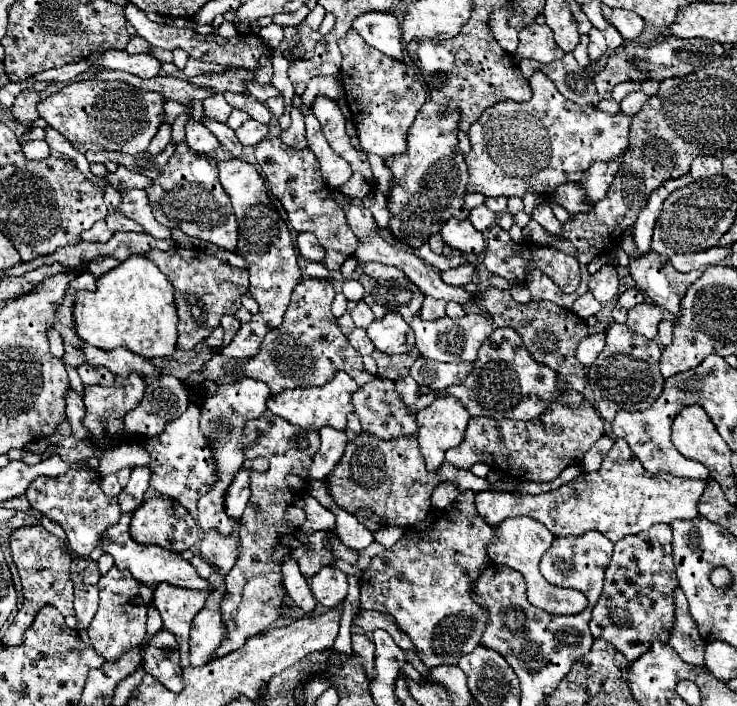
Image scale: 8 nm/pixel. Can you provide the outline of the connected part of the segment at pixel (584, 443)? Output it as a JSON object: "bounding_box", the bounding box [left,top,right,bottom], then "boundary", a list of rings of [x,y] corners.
{"bounding_box":[446,400,604,482],"boundary":[[[584,400],[578,408],[552,402],[546,412],[534,422],[494,420],[484,416],[470,418],[460,446],[450,448],[446,452],[446,460],[464,470],[468,470],[476,462],[484,462],[488,466],[496,464],[496,470],[500,470],[502,476],[512,478],[514,482],[550,482],[566,466],[580,466],[584,454],[600,436],[604,436],[604,420],[598,416],[598,410],[588,400]]]}

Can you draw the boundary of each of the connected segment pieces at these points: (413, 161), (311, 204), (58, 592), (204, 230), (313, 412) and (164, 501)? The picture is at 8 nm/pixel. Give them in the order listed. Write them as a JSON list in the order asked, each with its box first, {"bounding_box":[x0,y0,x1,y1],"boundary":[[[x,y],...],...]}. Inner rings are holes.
[{"bounding_box":[384,100,468,248],"boundary":[[[426,100],[424,106],[420,108],[414,124],[408,128],[408,140],[406,140],[406,152],[402,156],[394,156],[390,160],[384,160],[384,164],[392,170],[392,188],[388,188],[386,194],[386,204],[390,210],[390,222],[388,230],[392,236],[410,248],[420,248],[422,244],[428,242],[428,238],[446,224],[450,218],[464,220],[468,218],[468,208],[464,206],[464,194],[466,194],[466,184],[468,184],[468,168],[464,162],[464,156],[458,148],[458,130],[460,124],[460,112],[450,108],[450,106],[440,106],[432,100]]]},{"bounding_box":[254,138,358,270],"boundary":[[[268,138],[256,146],[254,156],[264,174],[264,180],[268,182],[270,194],[282,202],[292,228],[296,232],[312,232],[326,250],[324,266],[330,270],[340,270],[344,260],[348,260],[358,248],[358,240],[350,232],[342,208],[332,200],[332,192],[320,176],[320,164],[314,152],[310,148],[294,150],[280,138]]]},{"bounding_box":[4,526,74,646],"boundary":[[[24,526],[12,532],[10,538],[10,550],[12,550],[12,558],[14,564],[18,568],[20,580],[22,580],[22,588],[24,588],[24,602],[14,618],[14,622],[8,626],[6,636],[4,636],[4,644],[16,646],[22,642],[22,634],[24,630],[32,624],[36,612],[50,604],[54,608],[58,608],[58,612],[62,612],[64,616],[72,616],[74,614],[74,584],[70,578],[70,556],[62,550],[60,540],[56,536],[52,536],[50,532],[46,532],[42,526]]]},{"bounding_box":[146,142,238,252],"boundary":[[[186,142],[176,146],[174,156],[168,160],[158,178],[146,188],[150,206],[160,224],[178,228],[186,236],[194,236],[212,242],[224,250],[234,252],[238,242],[238,222],[230,204],[228,194],[222,190],[218,180],[216,160],[194,154]]]},{"bounding_box":[268,372,358,432],"boundary":[[[338,372],[334,376],[334,380],[330,380],[328,384],[324,384],[320,388],[294,388],[294,390],[280,392],[278,396],[270,396],[268,410],[276,416],[286,418],[290,424],[300,426],[304,432],[320,430],[322,426],[332,426],[336,430],[344,430],[346,416],[354,410],[350,404],[350,398],[356,390],[358,390],[358,384],[346,372]]]},{"bounding_box":[130,498,200,552],"boundary":[[[150,498],[146,500],[134,514],[132,514],[132,522],[130,522],[130,536],[138,542],[138,544],[156,544],[163,548],[168,548],[172,552],[182,552],[192,548],[198,538],[200,538],[200,528],[194,522],[194,518],[190,516],[190,512],[186,512],[186,508],[182,508],[182,504],[178,504],[176,500],[170,498]]]}]

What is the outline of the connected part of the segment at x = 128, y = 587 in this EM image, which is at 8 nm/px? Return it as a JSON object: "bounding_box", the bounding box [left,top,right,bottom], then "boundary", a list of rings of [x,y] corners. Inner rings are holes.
{"bounding_box":[88,570,146,662],"boundary":[[[110,570],[98,582],[100,606],[92,624],[88,626],[88,636],[94,644],[94,650],[108,662],[118,660],[124,652],[128,652],[134,646],[140,646],[144,640],[146,606],[140,598],[138,588],[140,584],[130,576],[130,572],[122,572],[122,570]]]}

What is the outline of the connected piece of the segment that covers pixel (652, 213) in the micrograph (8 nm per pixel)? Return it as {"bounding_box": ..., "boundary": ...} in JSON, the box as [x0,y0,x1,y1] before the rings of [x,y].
{"bounding_box":[634,174,692,252],"boundary":[[[690,174],[680,176],[676,180],[666,180],[666,184],[662,184],[662,188],[658,188],[658,190],[652,192],[646,208],[642,208],[642,212],[638,214],[638,220],[634,224],[634,242],[636,242],[636,246],[642,252],[648,252],[650,250],[650,238],[652,238],[652,230],[654,230],[656,218],[660,214],[662,202],[668,198],[670,192],[674,192],[676,188],[682,188],[690,180],[692,180]]]}

